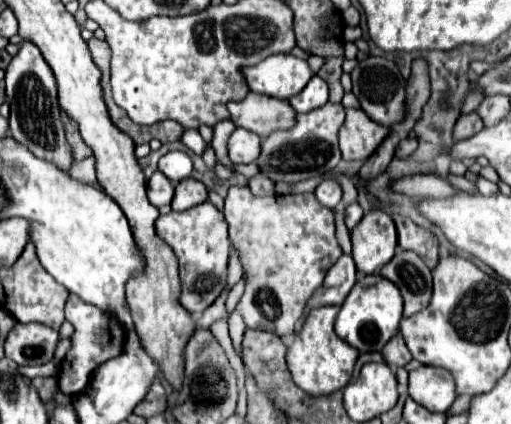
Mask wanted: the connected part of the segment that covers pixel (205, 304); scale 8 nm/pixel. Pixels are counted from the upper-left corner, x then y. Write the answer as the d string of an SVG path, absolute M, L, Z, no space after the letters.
M204 201L182 213L170 211L168 215L160 215L156 221L156 233L160 239L164 239L172 247L172 251L178 257L180 279L182 279L180 305L188 313L194 313L194 315L202 313L220 297L226 285L226 263L230 253L230 239L228 239L228 225L224 215L210 201Z

